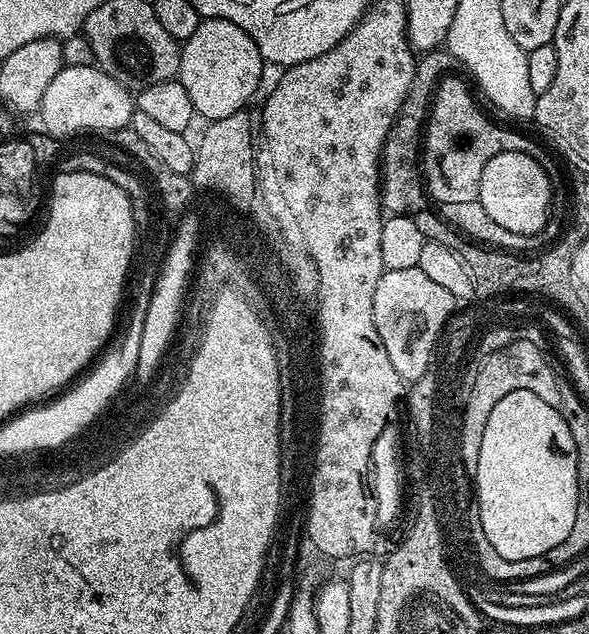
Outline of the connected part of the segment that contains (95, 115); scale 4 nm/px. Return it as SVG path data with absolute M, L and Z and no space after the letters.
M66 66L55 74L47 94L43 94L39 117L40 127L50 136L63 138L76 132L102 132L108 134L116 128L126 127L132 121L135 100L130 89L96 66Z

